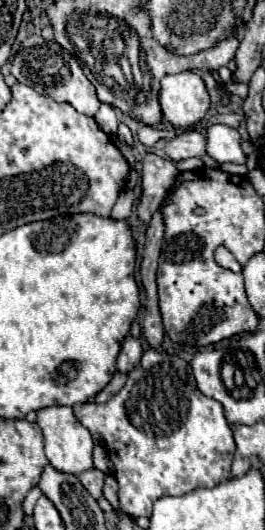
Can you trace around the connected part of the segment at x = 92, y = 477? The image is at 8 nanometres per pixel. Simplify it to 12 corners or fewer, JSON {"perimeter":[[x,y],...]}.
{"perimeter":[[90,469],[78,475],[84,489],[94,497],[102,497],[104,473]]}

